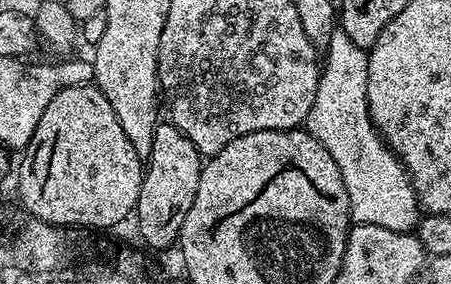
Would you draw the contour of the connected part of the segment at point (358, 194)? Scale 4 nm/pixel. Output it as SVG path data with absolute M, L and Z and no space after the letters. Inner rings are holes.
M337 27L332 32L330 43L322 53L322 72L314 95L314 107L310 107L303 128L314 135L314 139L330 151L330 159L338 163L350 199L350 217L355 224L410 233L415 230L422 213L403 161L372 125L366 99L368 55L369 50L358 47L344 29Z

